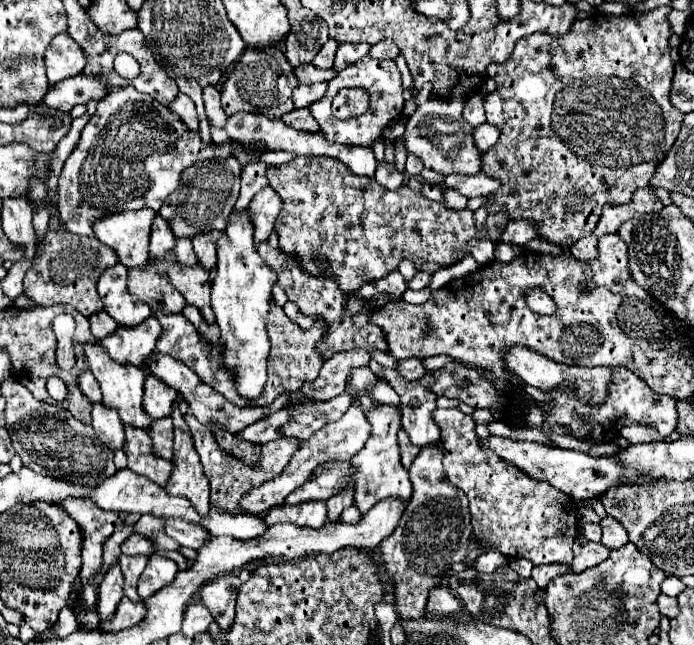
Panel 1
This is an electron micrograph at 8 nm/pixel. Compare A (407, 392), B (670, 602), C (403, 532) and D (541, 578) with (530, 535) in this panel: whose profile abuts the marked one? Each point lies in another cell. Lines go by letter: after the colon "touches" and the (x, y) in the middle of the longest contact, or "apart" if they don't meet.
A: touches (437, 425)
B: apart
C: touches (461, 491)
D: touches (552, 563)

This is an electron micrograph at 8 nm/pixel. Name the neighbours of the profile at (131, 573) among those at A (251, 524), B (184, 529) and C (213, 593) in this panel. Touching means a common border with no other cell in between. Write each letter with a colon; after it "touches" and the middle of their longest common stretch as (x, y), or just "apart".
A: apart
B: apart
C: apart

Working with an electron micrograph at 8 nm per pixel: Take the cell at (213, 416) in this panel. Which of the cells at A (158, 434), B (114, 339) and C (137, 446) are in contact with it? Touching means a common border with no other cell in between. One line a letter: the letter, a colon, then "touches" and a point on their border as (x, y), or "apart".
A: apart
B: touches (147, 358)
C: apart

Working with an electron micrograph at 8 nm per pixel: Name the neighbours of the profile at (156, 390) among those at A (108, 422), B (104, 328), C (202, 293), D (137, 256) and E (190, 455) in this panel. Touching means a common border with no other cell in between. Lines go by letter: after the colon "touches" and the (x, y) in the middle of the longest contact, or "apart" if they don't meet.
A: apart
B: apart
C: apart
D: apart
E: touches (172, 408)

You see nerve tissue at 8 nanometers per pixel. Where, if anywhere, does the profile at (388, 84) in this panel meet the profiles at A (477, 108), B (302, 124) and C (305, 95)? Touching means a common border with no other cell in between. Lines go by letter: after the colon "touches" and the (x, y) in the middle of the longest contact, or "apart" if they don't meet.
A: apart
B: touches (314, 118)
C: touches (323, 96)

